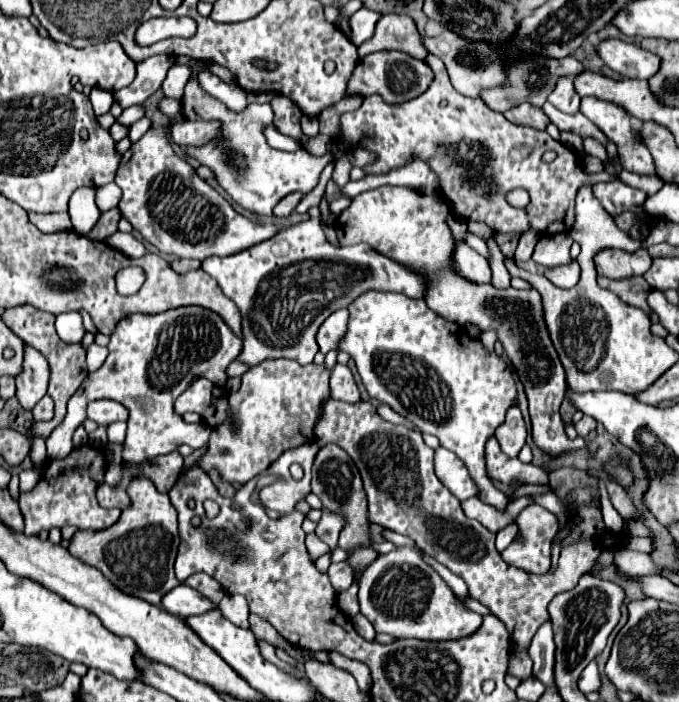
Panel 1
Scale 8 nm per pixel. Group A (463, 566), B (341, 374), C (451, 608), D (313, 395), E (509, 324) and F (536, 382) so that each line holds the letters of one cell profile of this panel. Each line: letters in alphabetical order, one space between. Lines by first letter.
A
B
C
D
E F

